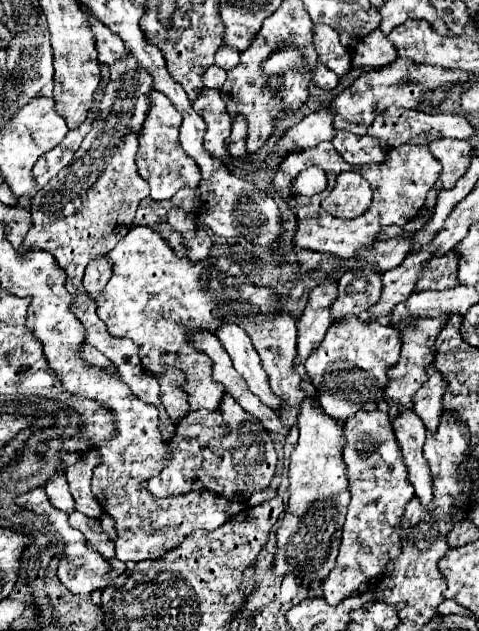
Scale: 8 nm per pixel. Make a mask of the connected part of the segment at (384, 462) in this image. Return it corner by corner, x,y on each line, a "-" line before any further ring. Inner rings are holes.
359,410
355,416
349,416
345,420
345,438
347,444
343,448
343,460
349,468
349,492
351,492
351,502
349,502
349,512
347,520
343,526
343,536
341,536
341,548
337,556
337,564
327,576
327,582
323,582
323,598
331,604
339,604
343,598
351,596
359,584
369,582
371,578
379,576
385,564
399,554
401,548
401,516
405,512
407,498
413,498
413,486
407,480
407,468
401,458
401,450
397,444
397,438
393,434
391,422
385,412
373,410
373,412
363,412

